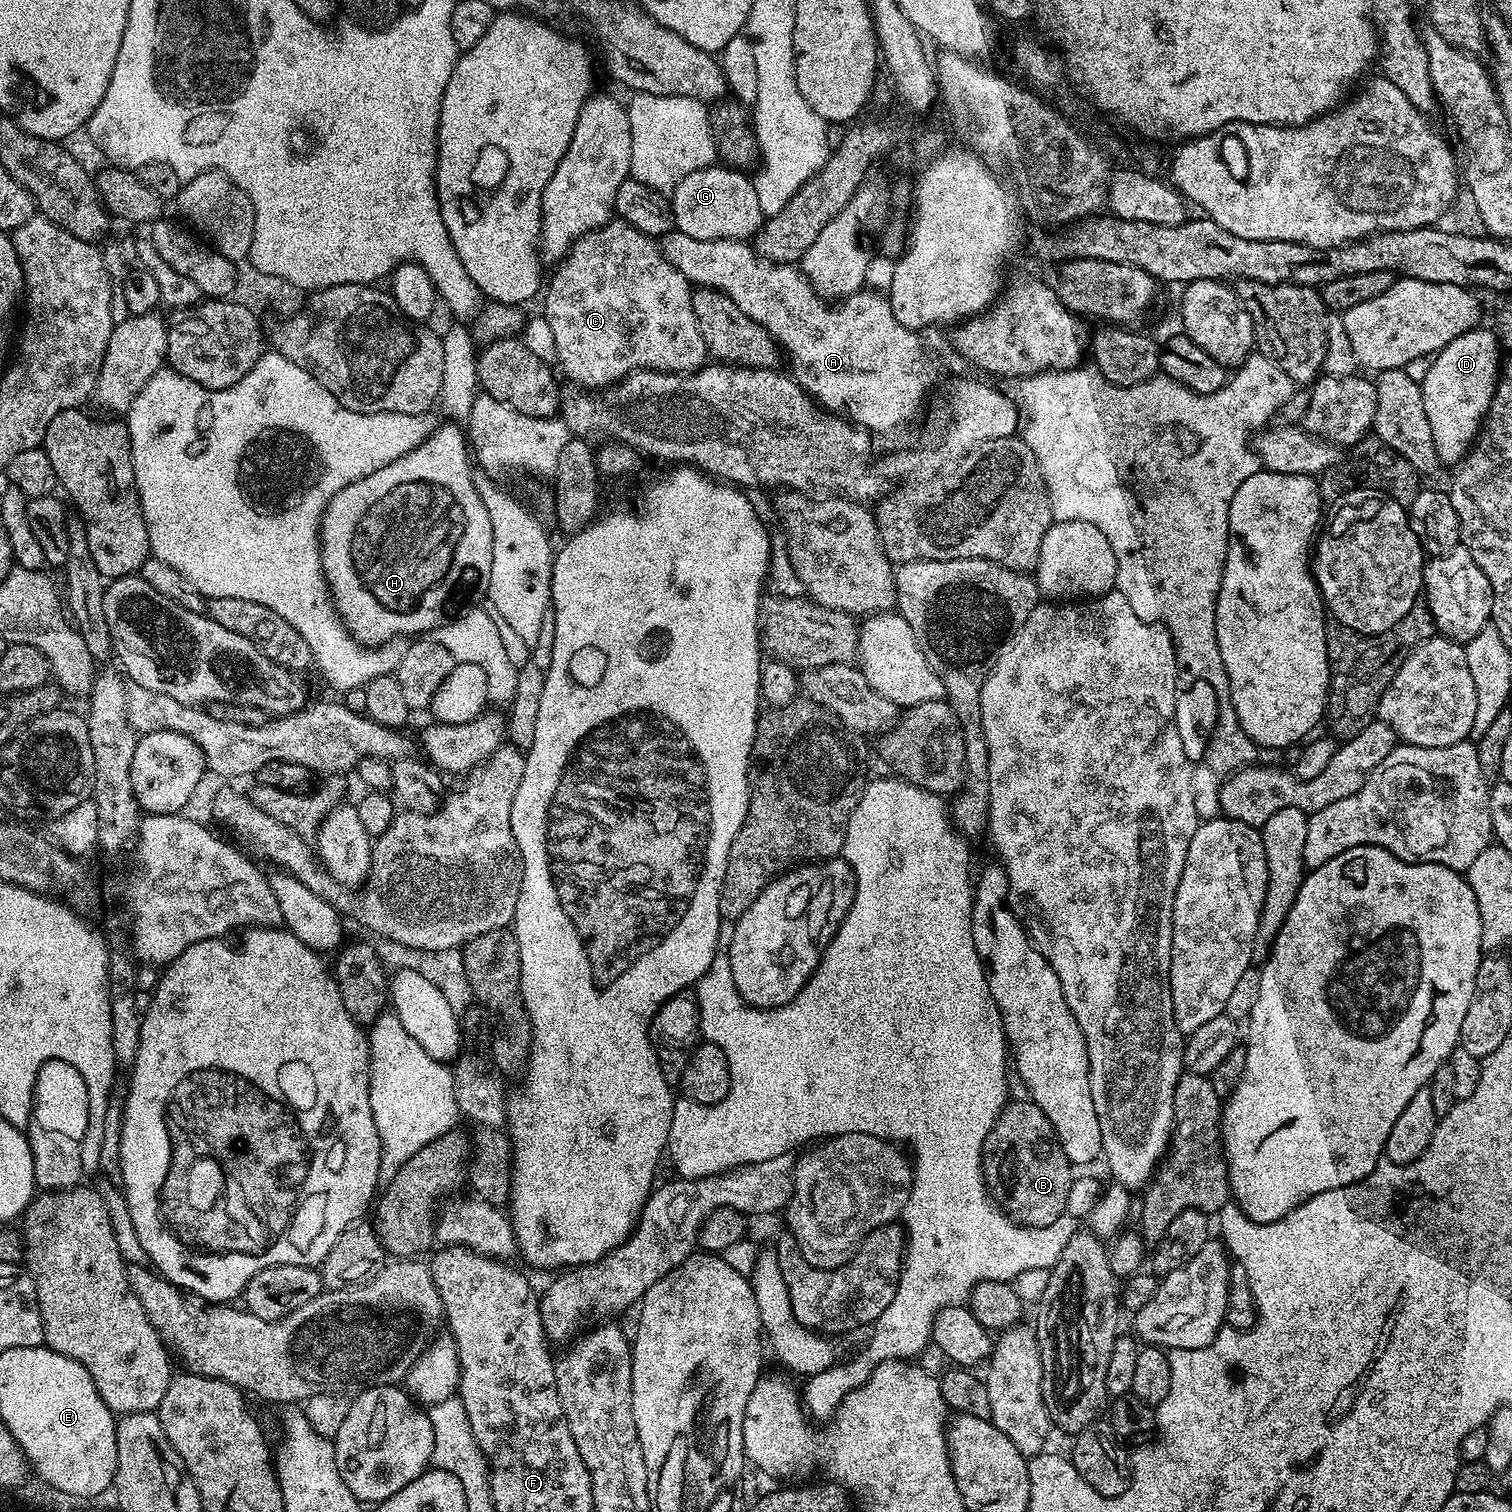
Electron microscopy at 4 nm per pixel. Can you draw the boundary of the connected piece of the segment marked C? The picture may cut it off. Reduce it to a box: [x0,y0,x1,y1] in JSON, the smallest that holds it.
[542,218,667,390]

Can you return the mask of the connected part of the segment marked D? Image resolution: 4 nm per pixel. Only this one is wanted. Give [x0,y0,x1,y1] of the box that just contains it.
[1420,326,1502,465]

